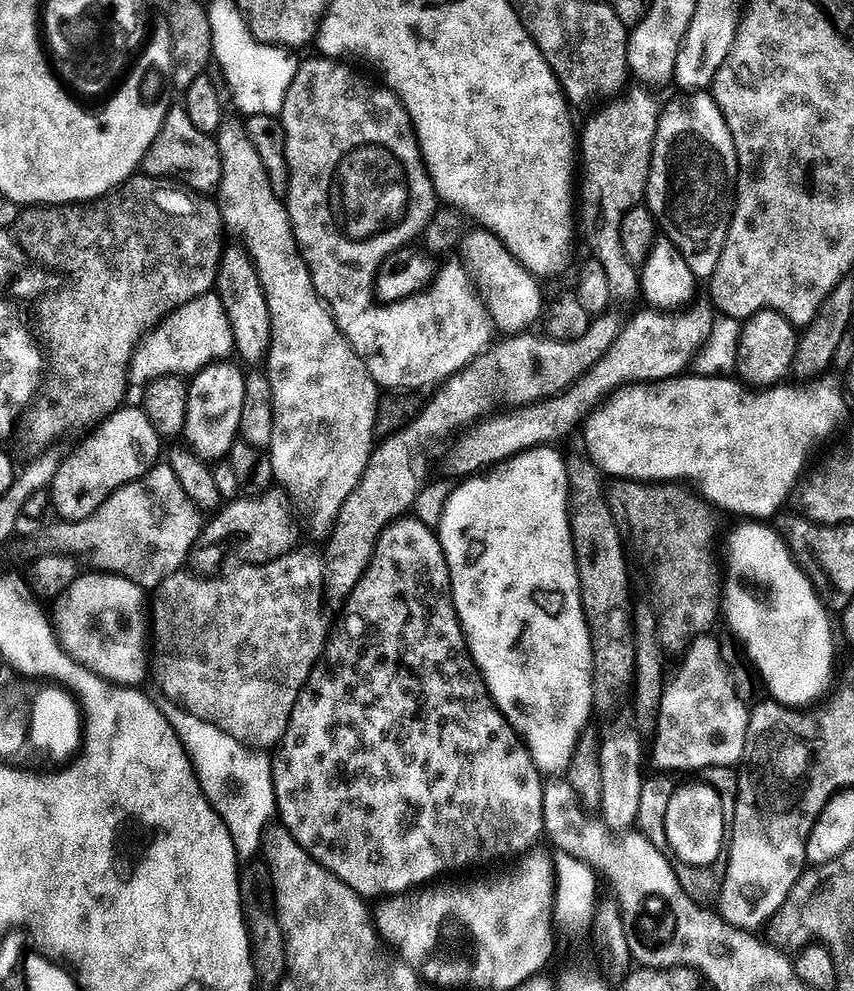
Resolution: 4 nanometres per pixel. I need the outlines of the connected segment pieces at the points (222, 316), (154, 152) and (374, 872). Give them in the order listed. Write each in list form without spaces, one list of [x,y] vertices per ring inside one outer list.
[[[211,292],[169,313],[140,341],[129,368],[131,383],[147,387],[166,376],[194,376],[217,361],[227,359],[233,349],[233,333],[225,306],[216,292]]]
[[[187,118],[169,119],[159,138],[150,146],[150,150],[144,155],[142,172],[145,176],[157,178],[172,178],[177,176],[193,193],[212,194],[221,187],[223,176],[222,149],[215,144],[213,137],[206,132],[199,132],[192,127]]]
[[[402,518],[388,525],[376,545],[375,556],[367,572],[353,588],[344,609],[344,625],[337,636],[335,633],[331,637],[320,663],[312,673],[311,682],[296,701],[296,708],[292,711],[292,719],[288,721],[288,730],[282,741],[284,753],[274,772],[278,820],[284,823],[281,825],[314,859],[363,898],[397,897],[439,881],[436,879],[443,872],[480,868],[483,864],[492,864],[507,856],[520,858],[533,851],[539,845],[536,843],[540,836],[542,840],[545,835],[546,780],[543,780],[542,769],[521,733],[512,729],[511,722],[504,717],[507,715],[492,699],[488,681],[480,675],[480,669],[468,651],[468,638],[452,597],[452,571],[448,568],[448,558],[440,544],[439,535],[417,518]]]

